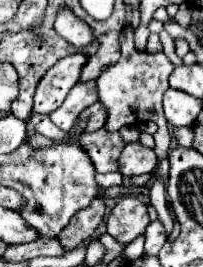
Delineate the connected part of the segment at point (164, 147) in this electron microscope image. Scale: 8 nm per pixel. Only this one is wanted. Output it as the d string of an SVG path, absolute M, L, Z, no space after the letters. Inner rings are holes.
M123 30L121 32L121 58L117 64L109 66L99 78L97 78L97 86L99 86L99 100L105 104L107 108L107 124L105 128L115 132L119 128L123 128L125 124L143 124L143 122L155 122L160 133L155 133L155 153L158 157L157 163L157 180L151 188L151 204L159 214L159 220L163 222L167 234L173 228L173 216L167 210L167 200L165 200L165 178L169 176L169 162L167 162L167 150L170 149L171 136L167 130L167 120L163 116L163 106L161 106L161 98L165 94L165 90L169 88L169 74L173 72L173 64L167 60L167 56L163 52L157 54L149 54L149 52L137 52L135 44L133 44L133 32L131 30Z

